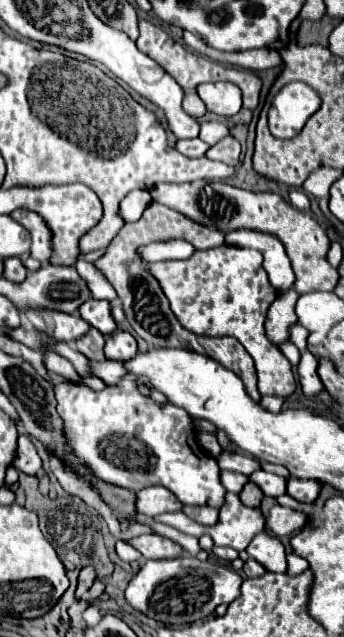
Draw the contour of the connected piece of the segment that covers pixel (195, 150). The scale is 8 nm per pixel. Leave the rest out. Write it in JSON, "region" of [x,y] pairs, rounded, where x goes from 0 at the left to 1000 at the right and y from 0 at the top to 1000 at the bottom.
{"region":[[[526,218],[526,221],[515,221],[515,237],[526,237],[544,246],[590,246],[602,240],[602,234],[608,234],[608,228],[584,218],[538,218],[538,221]]]}

